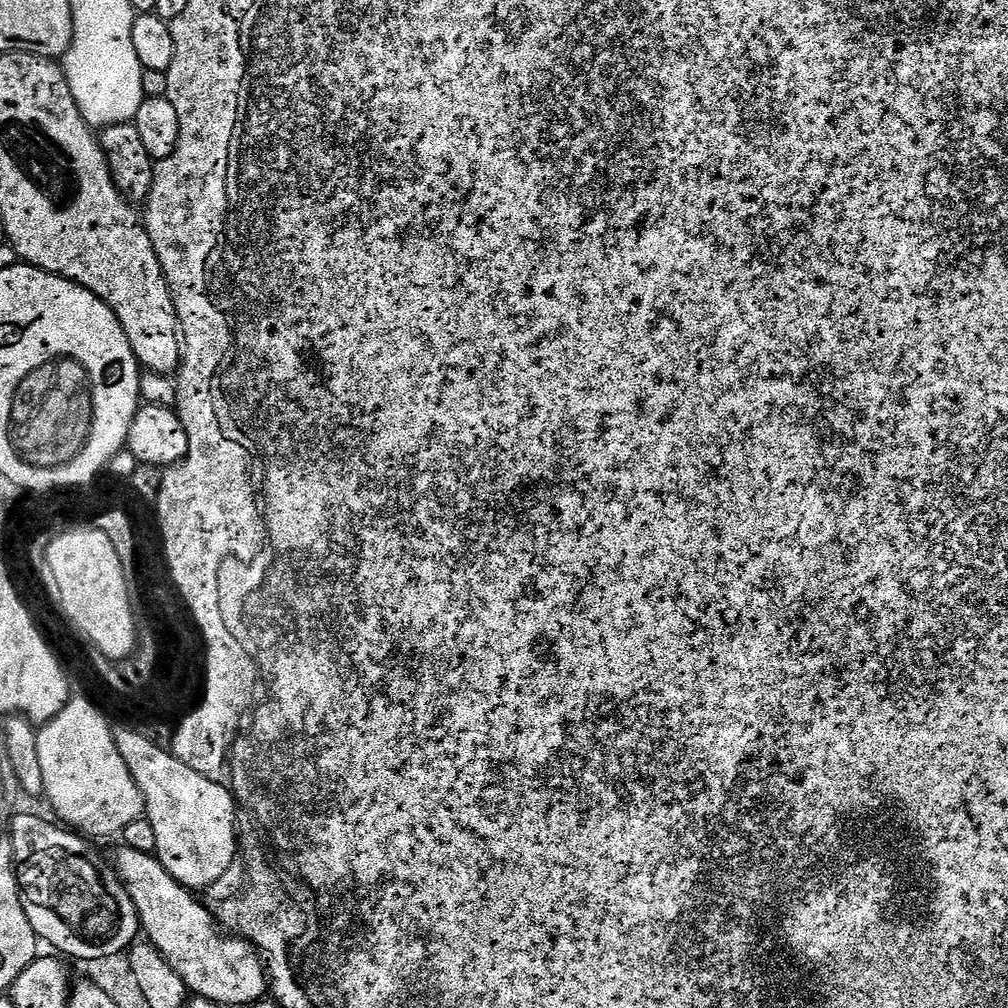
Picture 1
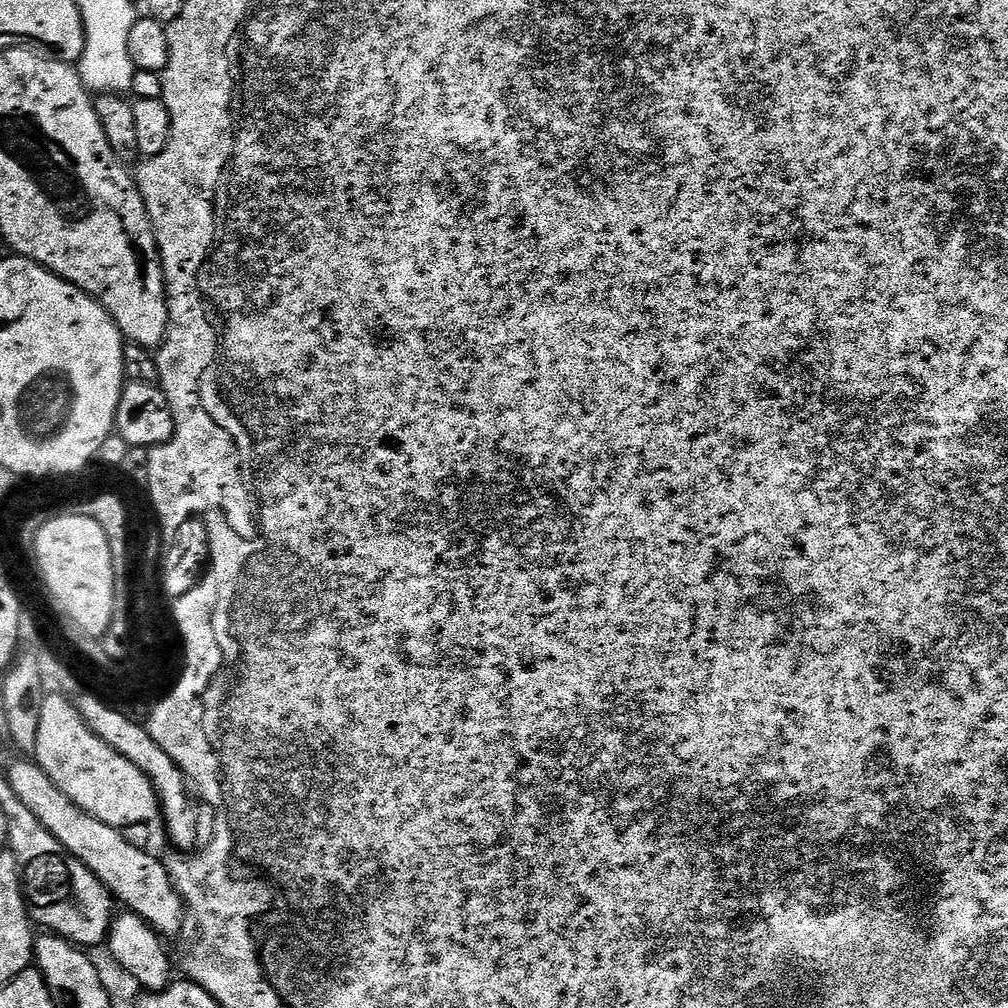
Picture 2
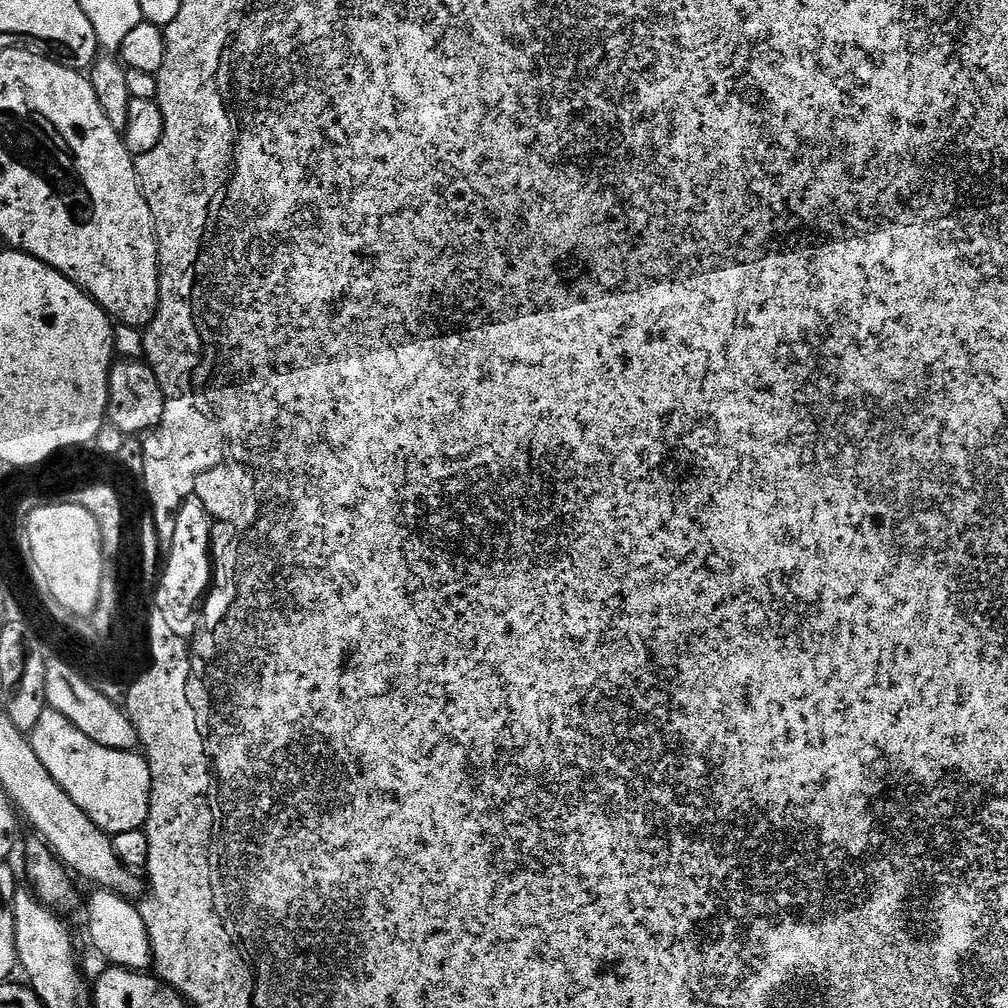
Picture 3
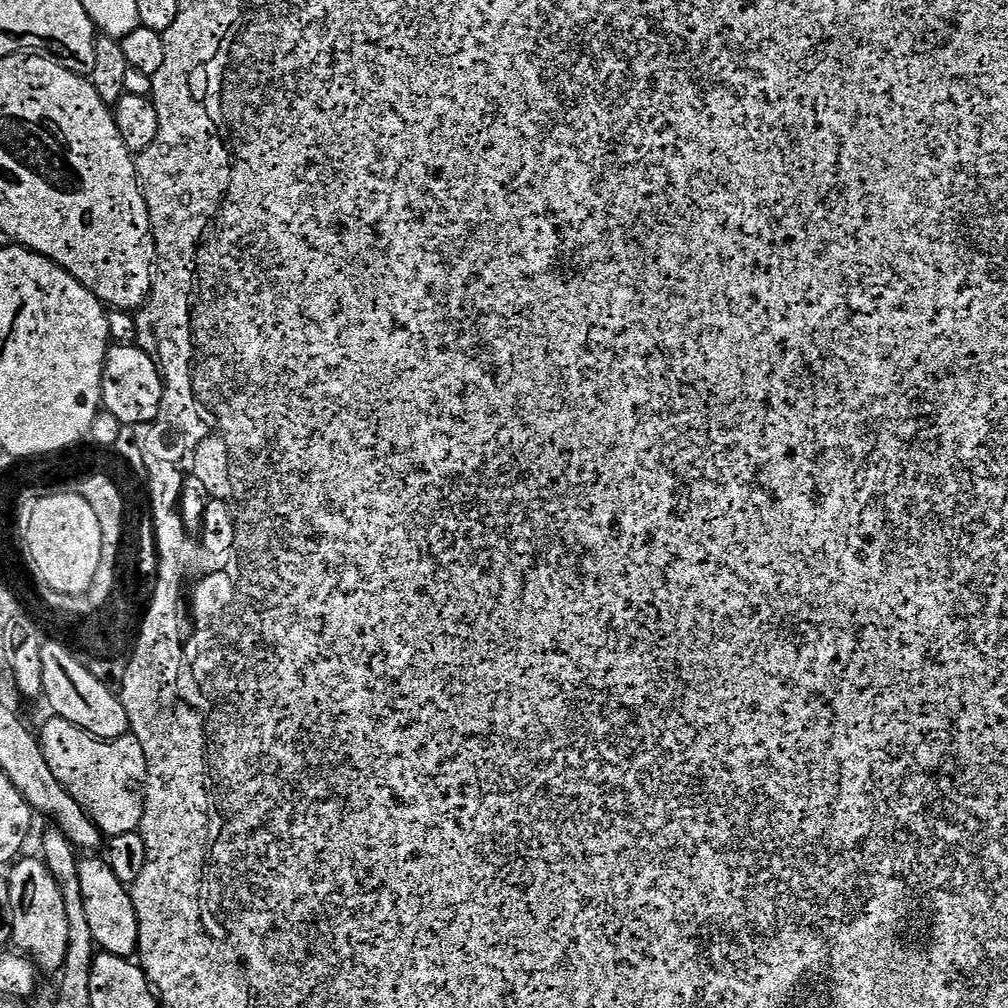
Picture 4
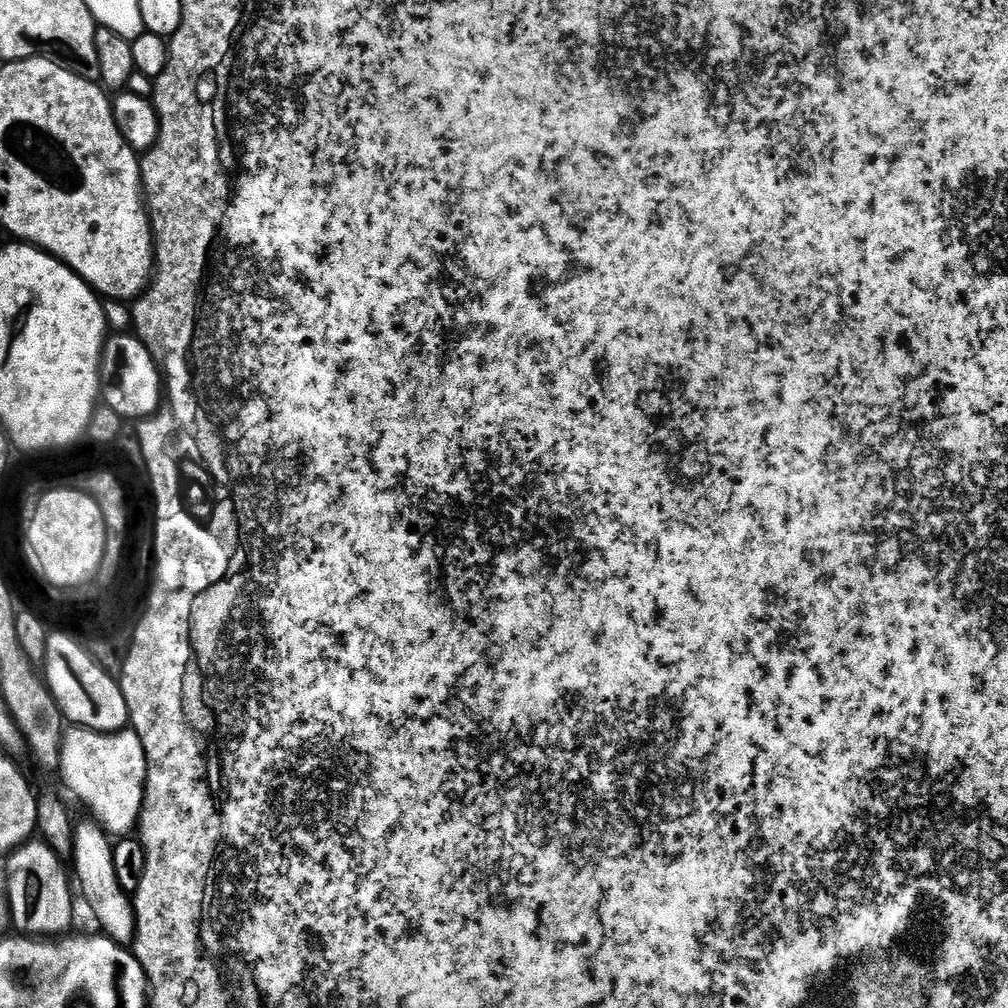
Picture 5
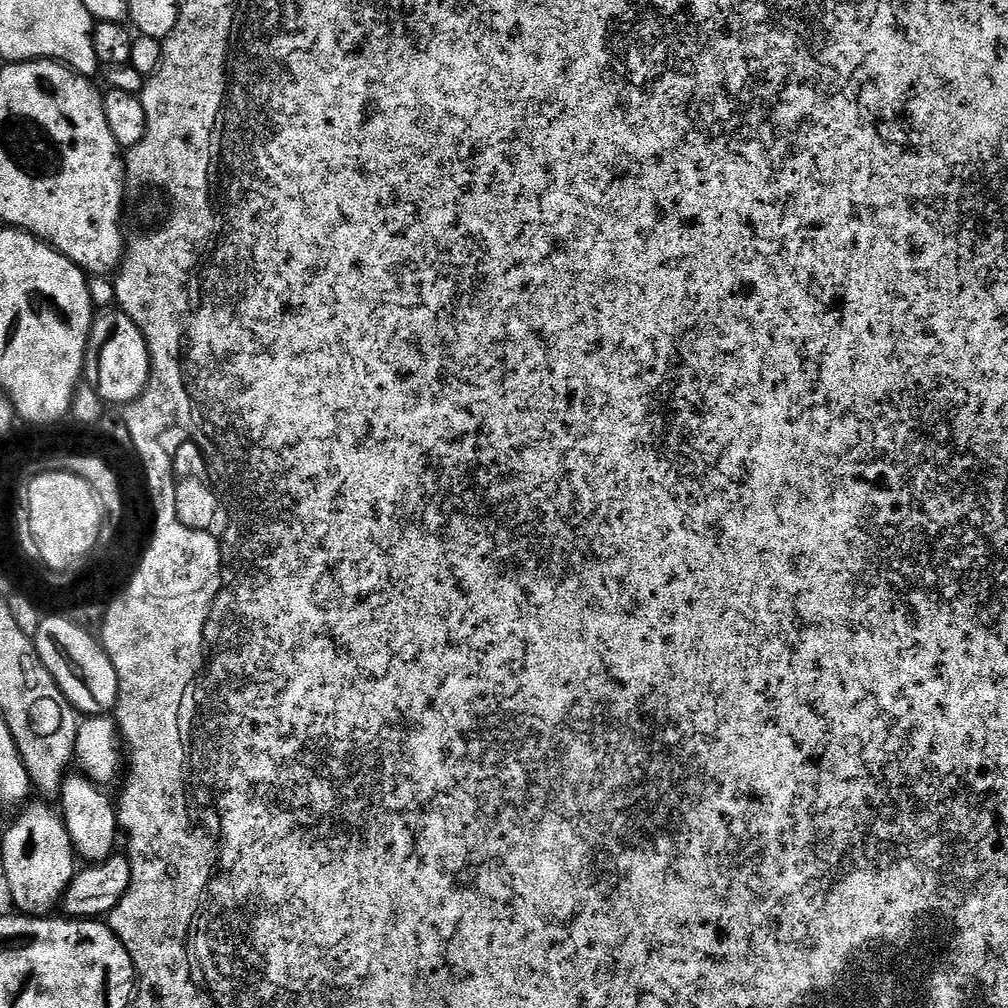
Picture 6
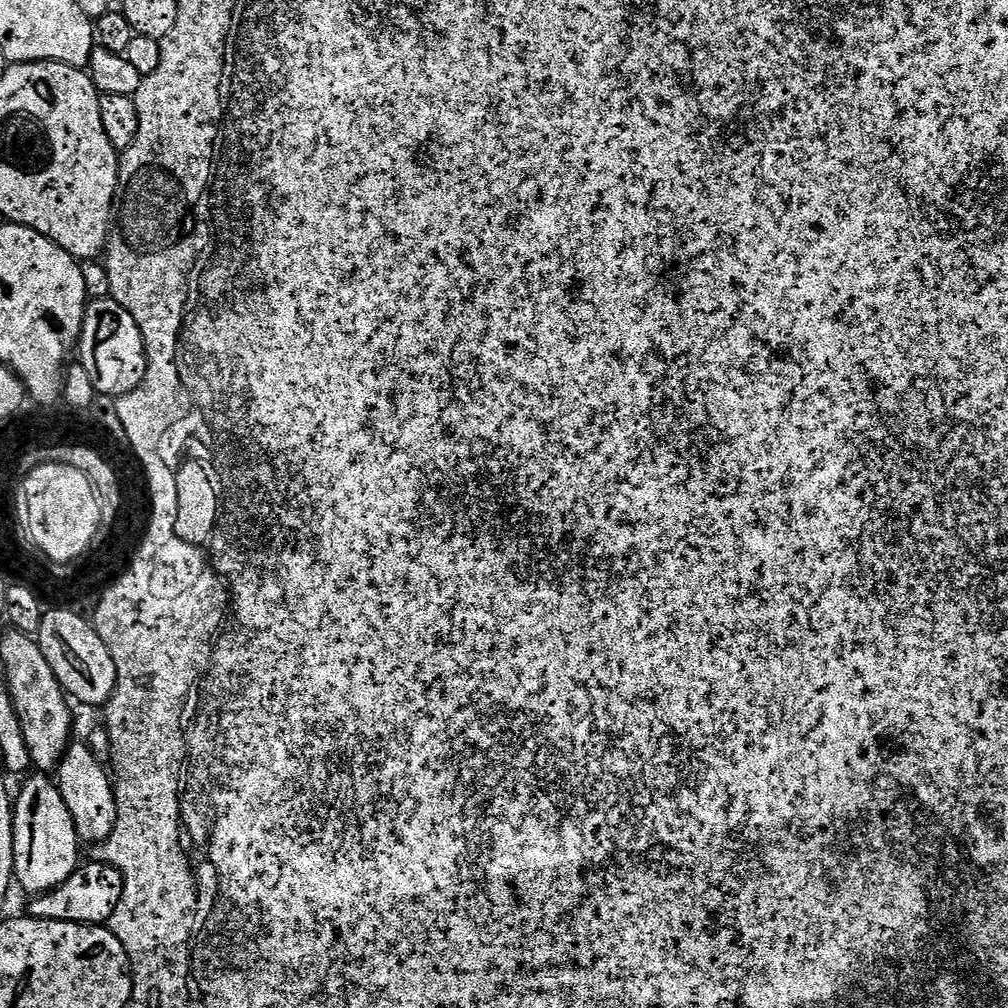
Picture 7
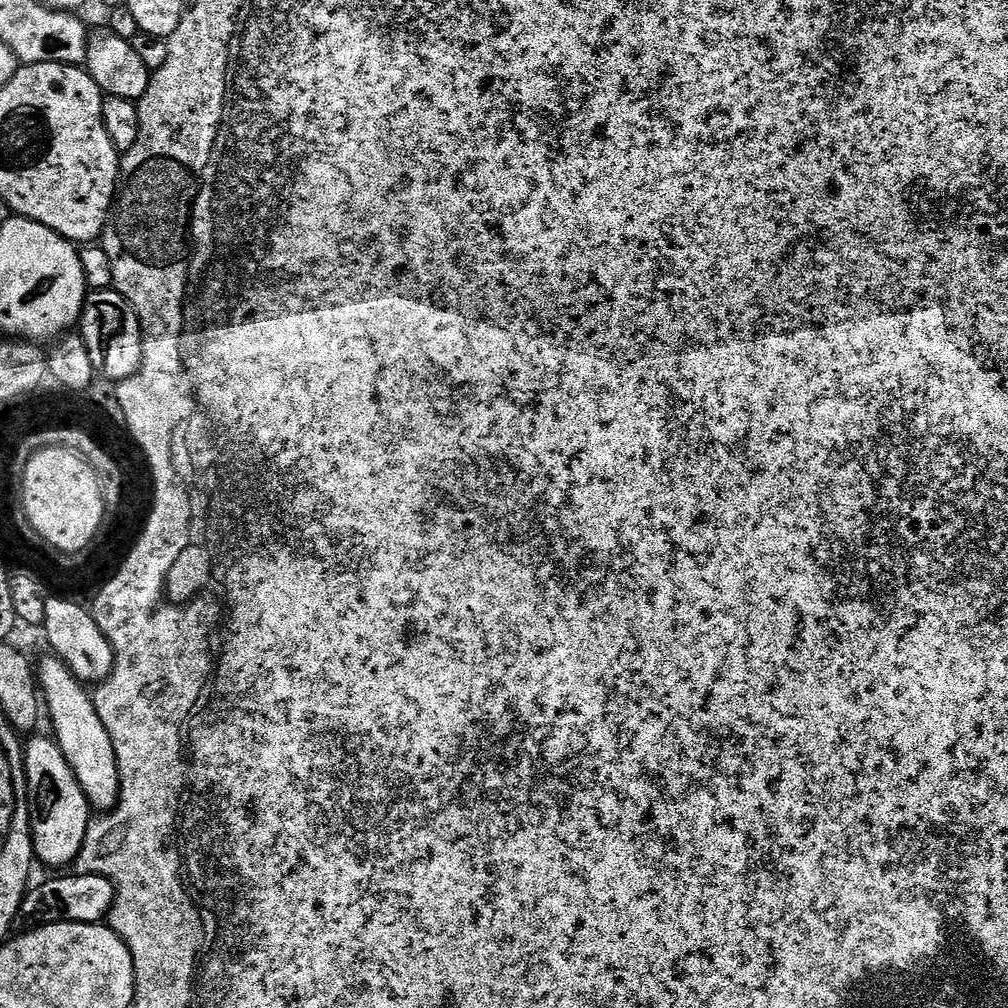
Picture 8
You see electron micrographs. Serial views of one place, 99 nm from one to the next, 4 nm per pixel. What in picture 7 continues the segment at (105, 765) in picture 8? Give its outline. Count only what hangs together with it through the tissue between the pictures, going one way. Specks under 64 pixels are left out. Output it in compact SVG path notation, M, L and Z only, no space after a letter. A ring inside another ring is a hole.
M73 743L65 757L60 761L58 769L58 787L70 814L74 818L76 832L81 841L88 840L93 846L99 846L108 840L116 828L118 801L114 780L108 777L104 764L99 755L93 752L87 743Z

